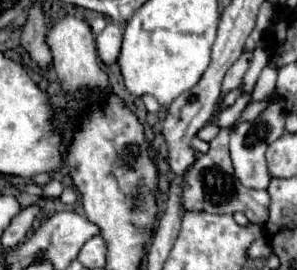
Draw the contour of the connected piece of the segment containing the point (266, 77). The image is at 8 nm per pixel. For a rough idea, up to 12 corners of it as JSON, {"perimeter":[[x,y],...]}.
{"perimeter":[[265,67],[249,103],[263,101],[275,89],[277,71]]}

